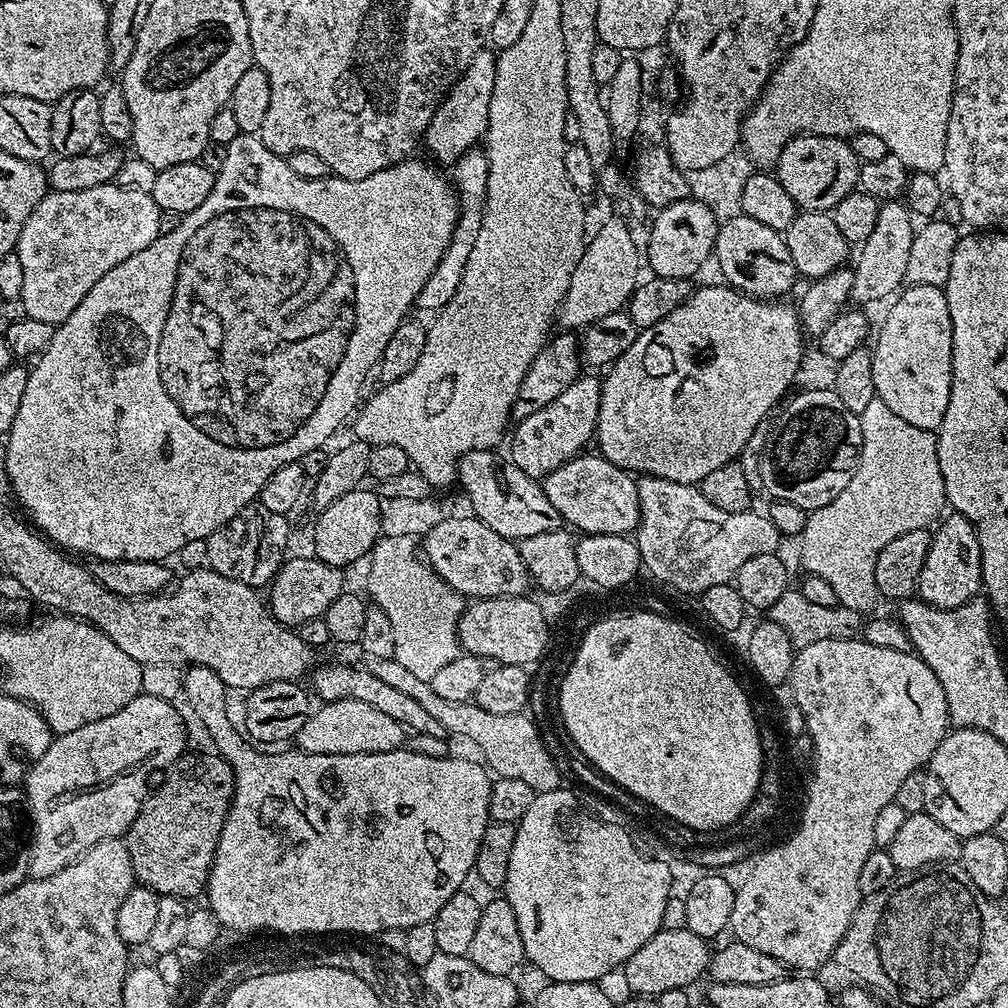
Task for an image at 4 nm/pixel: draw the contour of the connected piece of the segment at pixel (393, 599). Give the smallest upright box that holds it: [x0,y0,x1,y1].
[367,536,466,681]

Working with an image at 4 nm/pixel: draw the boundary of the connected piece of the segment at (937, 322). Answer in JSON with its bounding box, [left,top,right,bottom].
[871,286,952,432]

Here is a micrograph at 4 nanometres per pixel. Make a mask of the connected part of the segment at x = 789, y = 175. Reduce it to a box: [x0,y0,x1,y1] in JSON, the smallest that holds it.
[774,136,860,213]

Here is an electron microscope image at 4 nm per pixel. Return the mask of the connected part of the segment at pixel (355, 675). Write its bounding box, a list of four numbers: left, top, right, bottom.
[310,664,446,739]

